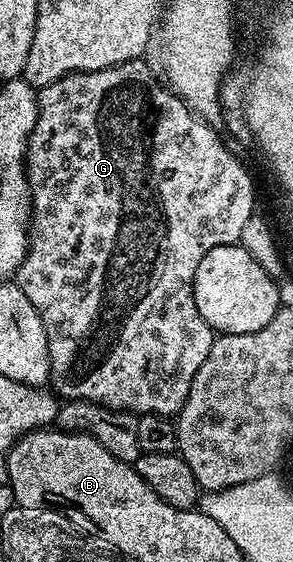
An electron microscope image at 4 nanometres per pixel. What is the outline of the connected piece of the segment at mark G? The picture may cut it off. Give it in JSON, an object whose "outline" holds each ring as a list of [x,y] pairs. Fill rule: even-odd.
{"outline":[[[142,59],[99,71],[78,71],[74,75],[65,75],[52,81],[52,85],[41,88],[37,97],[38,120],[26,142],[26,180],[30,183],[28,246],[24,261],[16,272],[16,282],[24,297],[36,305],[40,321],[44,321],[50,358],[49,386],[55,387],[53,390],[66,401],[87,399],[137,416],[177,416],[216,338],[214,330],[206,324],[204,317],[200,317],[200,309],[196,309],[196,269],[200,261],[204,261],[204,253],[220,245],[237,244],[241,240],[244,224],[248,217],[256,213],[254,179],[246,172],[245,165],[222,144],[219,132],[203,123],[182,99],[163,87],[150,74],[148,65]]]}

